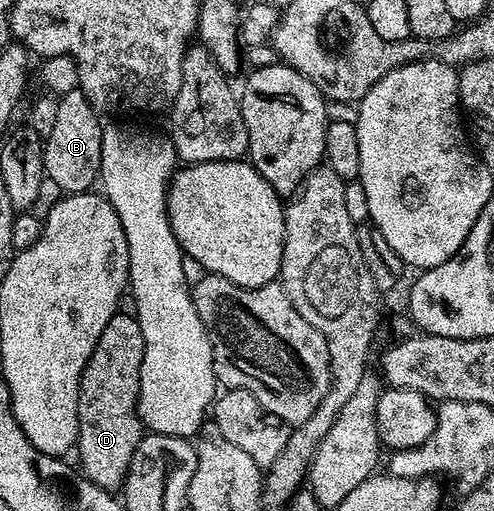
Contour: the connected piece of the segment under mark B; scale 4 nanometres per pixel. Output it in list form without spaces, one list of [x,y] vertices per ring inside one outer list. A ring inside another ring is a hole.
[[[77,89],[58,98],[56,124],[52,124],[52,136],[44,140],[42,159],[46,177],[56,180],[63,195],[85,194],[90,186],[99,181],[102,168],[102,132],[103,123],[98,123],[99,111]]]

